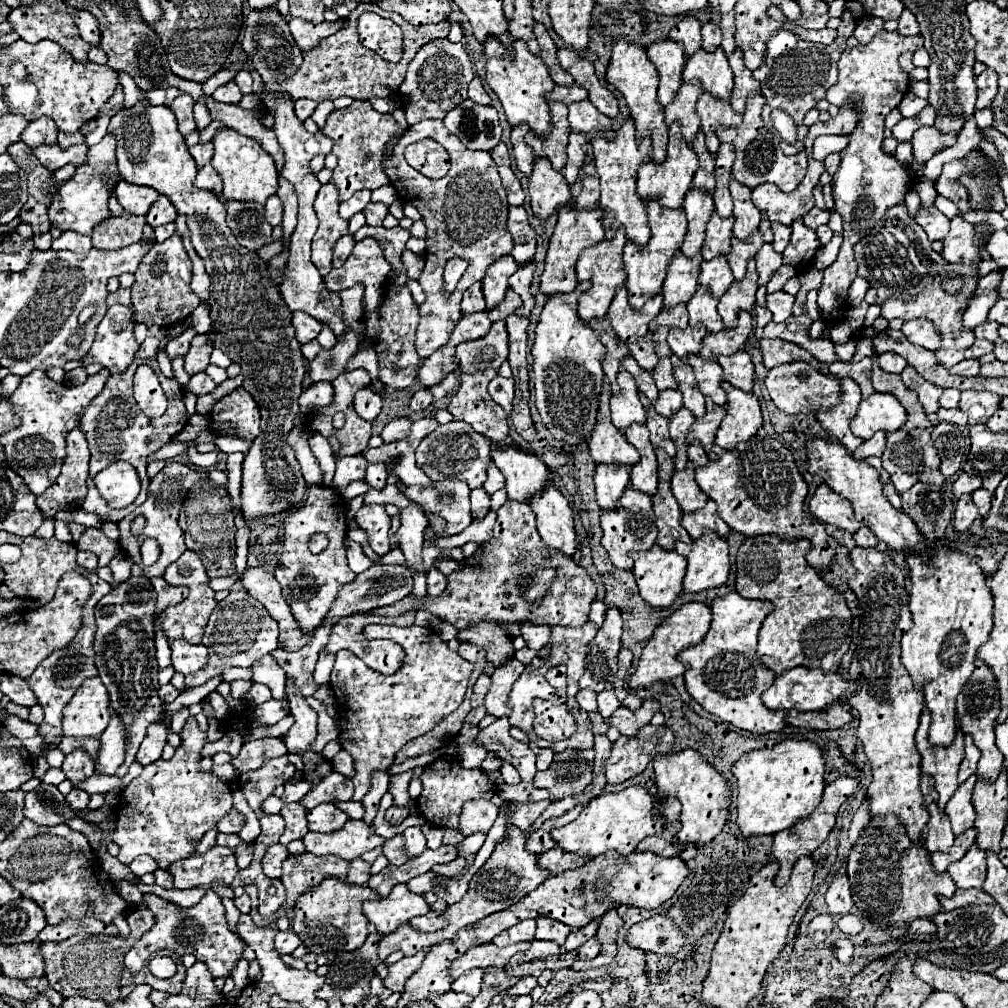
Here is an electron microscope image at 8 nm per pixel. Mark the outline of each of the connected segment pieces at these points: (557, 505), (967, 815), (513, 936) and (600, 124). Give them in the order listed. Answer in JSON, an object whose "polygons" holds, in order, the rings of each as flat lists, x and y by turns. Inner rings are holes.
{"polygons":[[[548,480,544,490,530,500,530,508,536,514,536,528,544,544,564,554,574,554,574,512,562,492]],[[976,776,968,778,968,782,960,784,958,790,954,792,954,796,950,798,950,802,946,804,946,814,952,822,952,832,954,834,962,834,964,830,972,828,974,826,974,806,970,802,970,796,972,796,972,788,976,784]],[[524,920,522,924,516,924,516,926,504,930,502,934,498,934,494,938,494,944,506,946,506,944,516,944,516,942,532,942,534,940,534,930,536,930,536,922,534,920]],[[590,100,570,104,568,110,570,110,568,122,570,122,572,132,578,132,578,134,584,132,584,134,594,136,594,134,610,130,610,126,612,126,610,118,604,116,602,112,598,112,598,108]]]}

